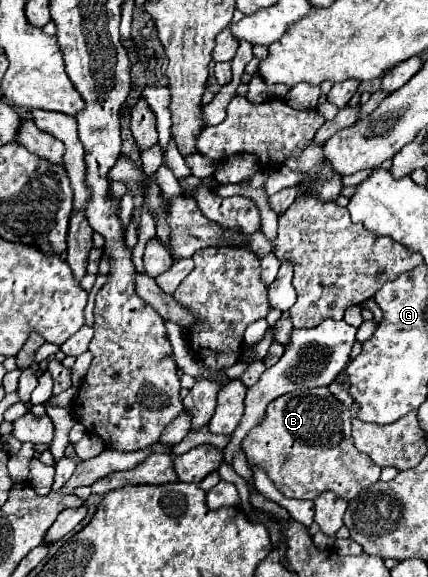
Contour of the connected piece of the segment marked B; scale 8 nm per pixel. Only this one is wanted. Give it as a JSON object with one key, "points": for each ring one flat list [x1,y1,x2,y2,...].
{"points":[[328,388,296,390,270,402,266,408,266,418,242,440,242,452,246,454,248,466,258,466,260,470,264,470,266,476,286,498,314,500,322,492,332,490,336,496,352,500,354,496,358,496,360,490,378,482,382,470,370,460,370,456,356,450,350,436,350,410,340,400,336,400]]}

